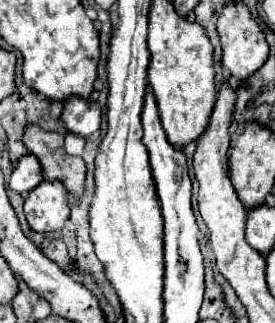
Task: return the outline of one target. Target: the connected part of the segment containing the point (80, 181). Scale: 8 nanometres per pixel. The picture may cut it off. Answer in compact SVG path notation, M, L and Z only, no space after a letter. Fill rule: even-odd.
M27 125L25 147L43 165L43 177L61 181L75 201L81 201L85 191L85 161L71 157L63 149L63 135L41 131L37 125Z

